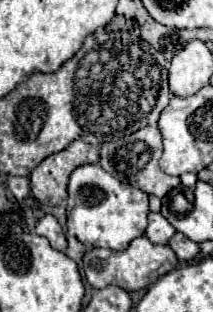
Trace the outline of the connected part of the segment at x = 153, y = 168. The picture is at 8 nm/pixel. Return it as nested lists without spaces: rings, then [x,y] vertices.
[[[148,125],[148,127],[142,127],[140,131],[120,139],[120,141],[114,141],[114,143],[104,143],[100,147],[100,167],[104,171],[108,171],[110,175],[114,175],[118,181],[122,183],[128,183],[132,187],[138,187],[142,189],[144,193],[148,195],[156,195],[156,197],[164,197],[170,189],[178,187],[180,185],[180,177],[170,177],[166,175],[160,167],[158,167],[158,161],[162,157],[162,135],[160,135],[160,129],[158,125]]]

